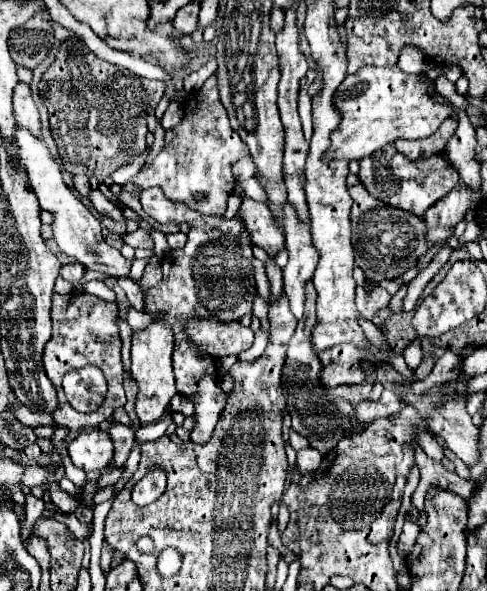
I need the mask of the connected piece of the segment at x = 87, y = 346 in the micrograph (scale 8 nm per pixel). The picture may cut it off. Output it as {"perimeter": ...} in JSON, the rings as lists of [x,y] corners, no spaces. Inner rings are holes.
{"perimeter":[[[54,293],[54,297],[52,297],[52,325],[54,325],[54,329],[52,329],[50,341],[46,343],[46,349],[44,349],[44,369],[46,369],[46,375],[50,377],[50,381],[54,383],[56,391],[58,391],[58,401],[60,401],[60,407],[54,411],[52,417],[56,423],[66,425],[72,431],[96,427],[96,425],[108,421],[112,417],[112,413],[126,403],[126,393],[122,387],[122,357],[120,357],[122,341],[118,337],[116,317],[118,317],[116,303],[102,301],[88,293],[80,293],[80,295],[78,293],[70,293],[70,295]],[[84,365],[100,367],[104,377],[108,379],[106,401],[94,413],[86,413],[86,415],[74,411],[74,407],[66,401],[66,397],[62,393],[62,377],[70,369],[84,367]]]}

